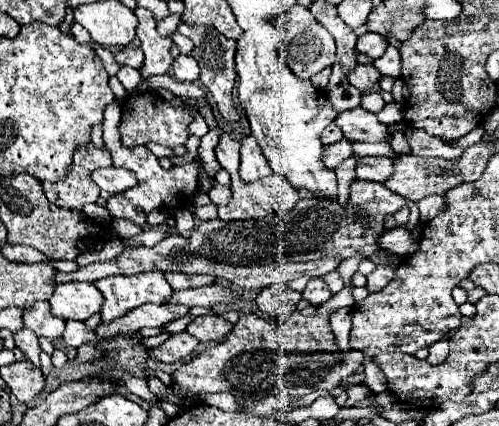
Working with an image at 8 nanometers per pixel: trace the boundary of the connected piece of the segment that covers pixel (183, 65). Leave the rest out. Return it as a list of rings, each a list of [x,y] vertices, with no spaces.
[[[180,53],[172,63],[172,73],[178,81],[196,81],[200,75],[200,69],[190,55]]]

